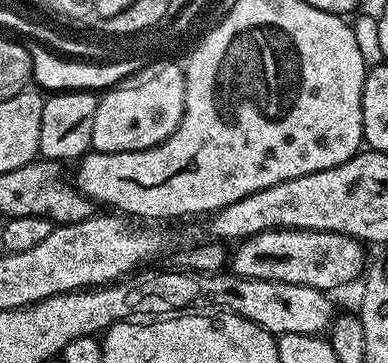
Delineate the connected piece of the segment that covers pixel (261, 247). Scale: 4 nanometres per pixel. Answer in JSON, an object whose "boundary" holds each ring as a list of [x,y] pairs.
{"boundary":[[[273,229],[245,238],[234,253],[233,276],[276,283],[296,283],[323,291],[338,289],[363,276],[367,264],[363,242],[343,233],[311,229]]]}

